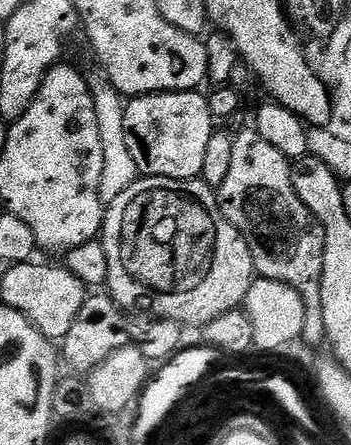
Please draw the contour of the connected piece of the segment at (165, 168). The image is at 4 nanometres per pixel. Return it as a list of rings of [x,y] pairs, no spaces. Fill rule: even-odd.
[[[194,91],[137,95],[126,104],[125,142],[140,176],[197,179],[203,174],[205,148],[213,130],[208,96]],[[202,94],[202,95],[199,95]]]

